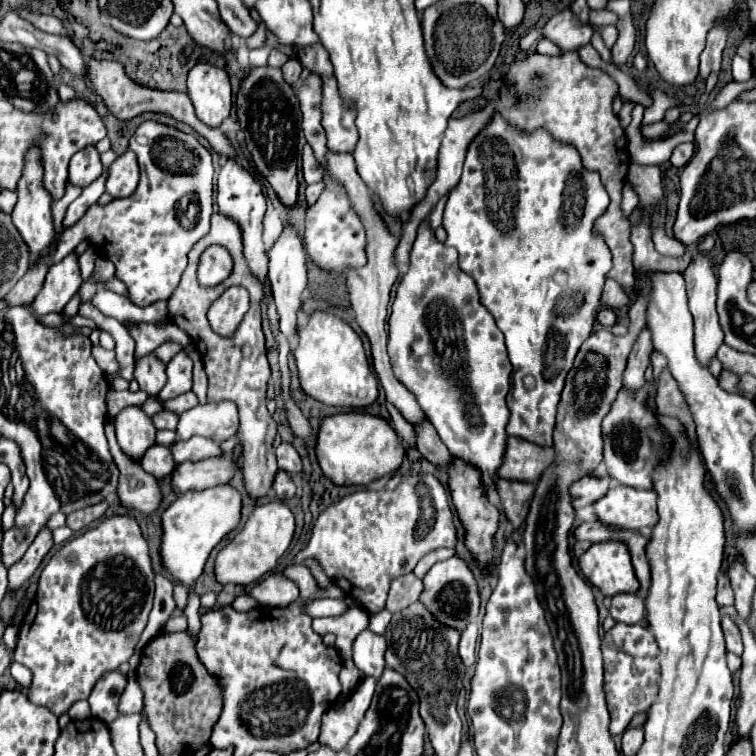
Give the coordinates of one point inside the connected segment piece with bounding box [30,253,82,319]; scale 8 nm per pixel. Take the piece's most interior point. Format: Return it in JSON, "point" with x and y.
{"point":[63,280]}

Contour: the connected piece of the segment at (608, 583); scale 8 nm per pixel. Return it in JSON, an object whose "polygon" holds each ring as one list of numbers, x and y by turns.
{"polygon":[[624,541,594,543,578,561,584,577,596,585,604,597,618,593,636,593,638,579,630,563,630,551]]}

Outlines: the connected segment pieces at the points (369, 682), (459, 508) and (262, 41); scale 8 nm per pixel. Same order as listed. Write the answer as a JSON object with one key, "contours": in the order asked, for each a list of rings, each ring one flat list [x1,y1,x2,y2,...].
{"contours":[[[364,677,362,683,356,687,354,695,350,695,342,707,342,711,330,711,322,717,322,729,318,741,332,749,342,749,348,739,356,733,360,719,364,717,366,709,370,707,370,699,374,695,374,677]],[[454,459,454,463,450,465,448,485,450,485,450,493,452,493,452,503,464,525,464,531,466,531,464,545,470,551,470,555,474,557,474,561,484,569,494,559,494,533,498,531,498,515,500,513,498,513,496,505,492,505,484,493,484,485,480,481,480,471,466,465,464,461]],[[260,25,256,29,256,33,252,37,248,37,248,47,250,49,258,49,258,47,264,47,266,45,266,27]]]}

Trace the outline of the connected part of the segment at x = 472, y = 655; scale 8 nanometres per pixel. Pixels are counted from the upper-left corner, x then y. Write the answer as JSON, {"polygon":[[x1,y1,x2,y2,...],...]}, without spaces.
{"polygon":[[468,625,460,637,460,657,466,667,472,667,476,661,476,641,478,641,478,627]]}

